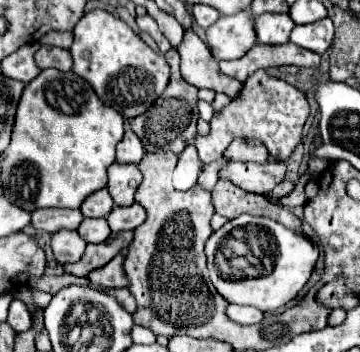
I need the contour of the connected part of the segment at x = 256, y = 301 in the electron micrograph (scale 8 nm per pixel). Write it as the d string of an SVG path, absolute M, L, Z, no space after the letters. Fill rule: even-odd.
M243 214L235 220L229 220L219 232L213 234L213 238L217 242L217 236L221 240L221 238L235 234L237 230L249 232L247 236L243 234L241 240L249 242L251 254L263 254L265 284L239 284L239 288L221 288L221 284L215 284L215 288L223 298L227 298L227 302L235 302L235 304L229 304L229 308L227 308L227 316L231 320L235 320L239 324L259 324L265 316L263 312L277 310L277 308L285 306L303 290L303 286L307 284L307 280L309 280L309 276L317 264L319 248L311 238L303 236L301 232L293 232L293 230L285 228L283 224L271 220L271 218L261 218L261 216L251 216L251 214ZM247 228L251 228L253 234ZM237 304L247 304L247 306L237 306ZM253 306L259 310L255 310Z

